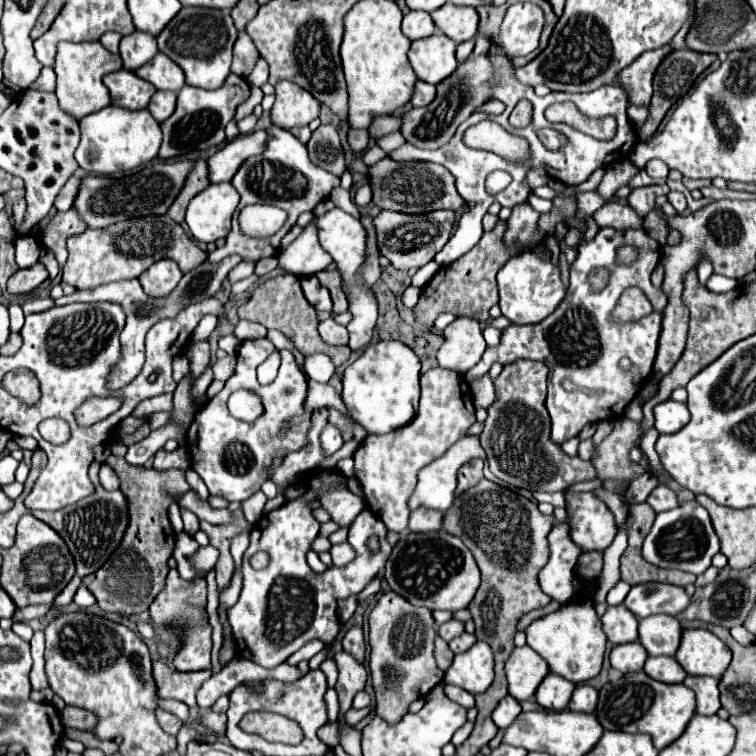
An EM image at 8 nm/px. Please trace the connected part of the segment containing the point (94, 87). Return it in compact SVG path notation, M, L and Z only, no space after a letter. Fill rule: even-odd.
M59 42L53 70L57 74L55 94L59 98L61 108L79 120L111 104L109 90L103 84L103 76L113 70L121 70L121 58L119 54L113 56L99 42Z

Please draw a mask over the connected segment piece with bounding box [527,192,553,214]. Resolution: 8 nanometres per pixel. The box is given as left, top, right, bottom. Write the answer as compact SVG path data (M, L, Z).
M530 192L527 202L540 214L551 212L553 210L552 200L542 199Z

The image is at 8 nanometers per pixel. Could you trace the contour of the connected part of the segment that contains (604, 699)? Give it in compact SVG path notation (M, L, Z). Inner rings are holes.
M645 672L625 674L615 684L605 684L599 690L599 706L595 710L597 720L605 730L621 730L621 732L643 732L653 738L653 746L663 750L671 742L675 742L689 720L695 714L695 694L691 688L683 684L665 684L649 678Z

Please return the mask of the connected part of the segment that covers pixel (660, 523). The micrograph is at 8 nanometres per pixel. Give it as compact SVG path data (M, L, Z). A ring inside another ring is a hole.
M691 500L673 510L657 514L653 528L645 538L641 554L647 562L655 562L659 568L677 568L691 574L703 574L711 566L711 558L717 552L719 552L719 538L711 526L709 514L703 506Z

